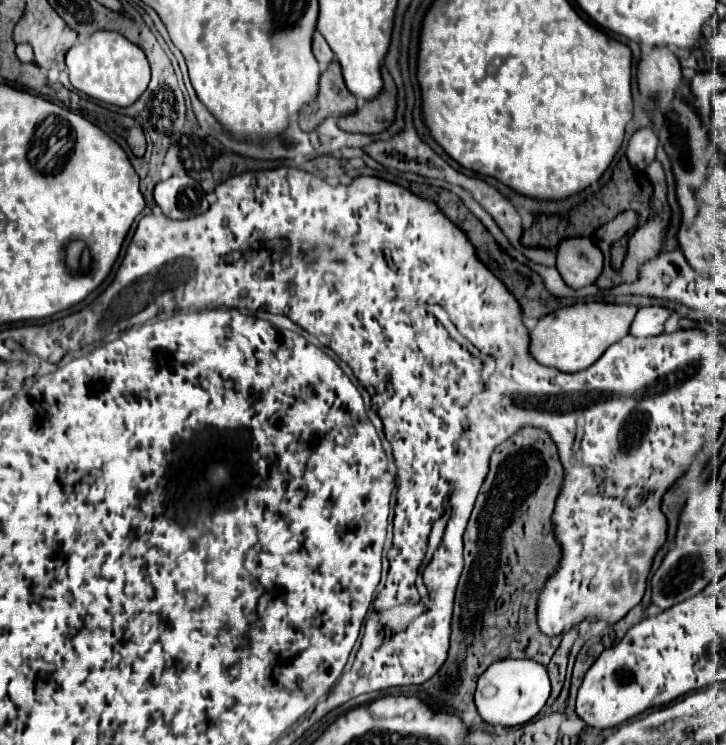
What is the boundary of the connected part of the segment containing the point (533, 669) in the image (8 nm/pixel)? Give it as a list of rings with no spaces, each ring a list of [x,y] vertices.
[[[497,660],[477,680],[475,706],[479,716],[493,726],[521,726],[535,718],[549,698],[551,686],[545,666],[533,660]]]

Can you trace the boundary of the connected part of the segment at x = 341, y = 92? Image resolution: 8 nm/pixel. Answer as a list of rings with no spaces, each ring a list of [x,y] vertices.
[[[337,60],[321,72],[319,78],[319,96],[303,112],[299,112],[299,126],[305,132],[315,130],[315,126],[327,116],[341,116],[357,110],[357,98],[347,90],[341,76],[341,66]]]

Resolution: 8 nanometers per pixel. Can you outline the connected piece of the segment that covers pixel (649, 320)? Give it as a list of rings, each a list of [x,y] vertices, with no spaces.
[[[647,306],[641,308],[631,324],[629,334],[645,338],[645,336],[657,336],[663,332],[663,326],[667,322],[667,318],[673,314],[673,310],[663,308],[663,306]]]

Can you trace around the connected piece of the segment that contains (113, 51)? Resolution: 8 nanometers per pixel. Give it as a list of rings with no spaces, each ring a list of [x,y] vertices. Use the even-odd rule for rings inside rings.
[[[99,30],[85,44],[75,44],[67,52],[67,70],[73,88],[115,106],[131,106],[149,84],[149,64],[143,50],[125,36],[109,30]]]

